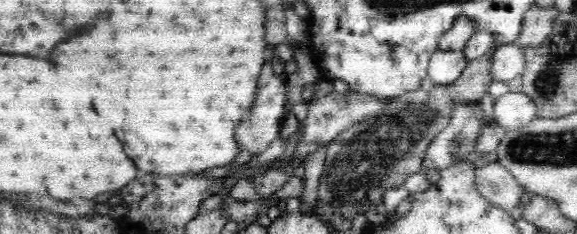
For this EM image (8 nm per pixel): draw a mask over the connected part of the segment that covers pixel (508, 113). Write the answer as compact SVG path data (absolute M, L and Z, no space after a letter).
M507 92L495 99L492 106L491 123L502 126L506 131L514 131L520 127L524 127L526 123L537 117L536 104L522 92Z

